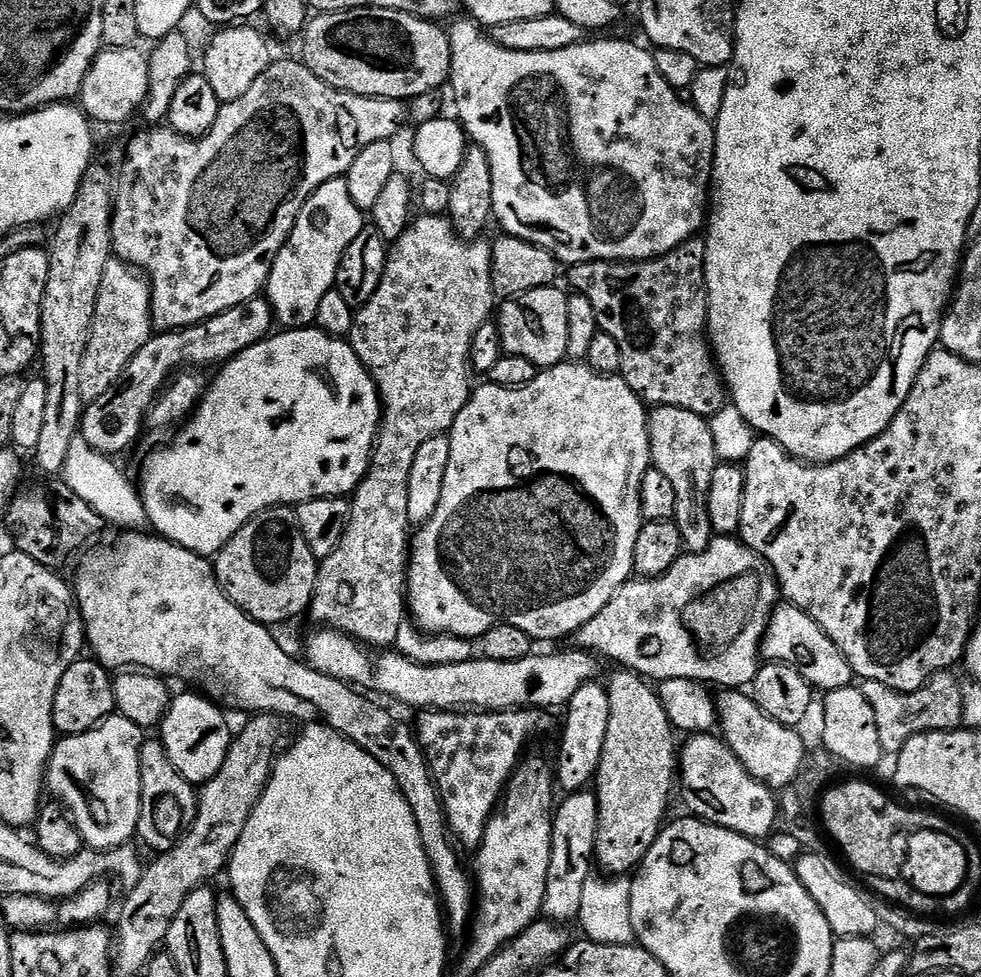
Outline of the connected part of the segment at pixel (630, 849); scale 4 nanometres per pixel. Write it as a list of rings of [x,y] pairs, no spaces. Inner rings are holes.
[[[616,670],[606,680],[606,687],[610,698],[610,727],[606,729],[606,746],[602,746],[602,762],[594,781],[598,802],[594,860],[599,871],[600,868],[604,871],[601,873],[620,878],[640,867],[650,846],[654,846],[654,842],[660,837],[665,823],[664,807],[668,804],[668,791],[674,788],[678,776],[678,736],[666,718],[666,710],[662,710],[656,688],[645,677],[631,670]]]

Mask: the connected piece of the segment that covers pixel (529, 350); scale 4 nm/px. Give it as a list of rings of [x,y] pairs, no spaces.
[[[549,286],[530,290],[525,296],[517,296],[514,300],[504,300],[499,305],[500,337],[507,355],[526,358],[534,362],[540,370],[555,368],[557,364],[565,363],[570,338],[568,311],[566,310],[569,293],[563,287],[561,288]]]

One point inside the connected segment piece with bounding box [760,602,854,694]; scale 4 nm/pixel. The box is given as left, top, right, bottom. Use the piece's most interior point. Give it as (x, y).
(792, 638)

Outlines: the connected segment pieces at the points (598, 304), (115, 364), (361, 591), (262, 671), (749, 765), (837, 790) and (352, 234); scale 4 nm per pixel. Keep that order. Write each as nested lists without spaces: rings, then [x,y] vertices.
[[[693,238],[687,240],[682,246],[678,246],[673,252],[667,252],[658,260],[634,260],[625,262],[623,260],[595,260],[594,262],[582,262],[573,264],[567,269],[568,284],[577,296],[584,296],[590,306],[594,306],[594,318],[598,318],[600,331],[610,334],[614,342],[618,342],[618,350],[622,350],[622,366],[619,375],[628,383],[630,390],[644,401],[645,405],[661,408],[662,406],[678,406],[682,410],[690,410],[694,414],[710,418],[718,414],[718,410],[726,407],[726,385],[720,374],[716,357],[710,347],[708,334],[708,287],[706,286],[706,243],[703,239]]]
[[[119,258],[109,260],[106,274],[102,274],[90,342],[79,372],[85,405],[94,402],[94,398],[102,398],[102,394],[106,394],[106,390],[118,382],[118,374],[126,370],[130,358],[134,358],[134,354],[146,346],[153,334],[152,286],[148,277]]]
[[[420,214],[409,224],[408,229],[402,234],[402,238],[398,238],[391,245],[388,253],[388,265],[384,267],[382,282],[378,282],[378,290],[374,290],[374,298],[370,298],[370,302],[366,302],[366,306],[362,306],[355,313],[350,333],[350,343],[354,354],[360,359],[362,366],[370,374],[370,378],[376,383],[376,388],[380,392],[382,419],[380,431],[376,433],[376,447],[372,450],[372,461],[368,464],[368,473],[362,478],[362,482],[350,496],[352,509],[350,510],[350,522],[346,526],[346,534],[342,534],[342,542],[338,542],[334,554],[330,554],[324,560],[319,561],[310,616],[313,616],[320,623],[317,625],[333,632],[343,632],[344,635],[351,636],[353,640],[367,646],[369,649],[391,649],[396,642],[396,627],[400,624],[406,612],[406,577],[410,555],[410,525],[408,523],[410,518],[410,466],[414,466],[414,454],[418,454],[422,442],[427,442],[429,438],[443,436],[451,432],[454,426],[454,418],[458,418],[458,414],[462,414],[462,406],[466,406],[468,397],[474,391],[474,383],[472,384],[474,373],[470,367],[470,350],[474,342],[474,334],[478,334],[478,330],[482,330],[482,326],[489,323],[491,316],[488,315],[491,312],[493,315],[497,300],[496,291],[492,288],[491,243],[484,238],[463,240],[454,230],[454,226],[447,215],[425,216]]]
[[[140,530],[125,531],[113,548],[94,553],[76,572],[74,599],[84,620],[84,639],[90,652],[92,648],[91,655],[109,670],[143,670],[161,678],[193,676],[196,680],[212,679],[211,695],[221,696],[216,697],[221,701],[229,700],[244,708],[256,708],[252,710],[277,718],[289,716],[292,720],[304,720],[308,724],[323,724],[366,750],[368,756],[382,762],[382,766],[394,774],[394,782],[398,782],[406,802],[410,802],[410,810],[414,810],[418,834],[422,834],[422,846],[432,867],[447,927],[451,931],[452,928],[456,932],[463,928],[465,931],[474,915],[474,880],[469,869],[467,872],[460,865],[457,845],[450,835],[448,821],[444,819],[444,807],[436,783],[432,781],[432,771],[428,769],[413,729],[409,725],[407,728],[394,713],[387,712],[370,697],[363,696],[360,693],[363,691],[314,670],[307,662],[292,660],[291,654],[272,637],[271,627],[250,619],[238,605],[228,600],[228,595],[216,581],[215,567],[205,557],[162,536],[144,534]]]
[[[724,690],[715,697],[718,728],[724,743],[734,750],[734,754],[742,762],[742,766],[755,780],[761,780],[773,790],[782,790],[800,773],[806,763],[804,740],[796,728],[788,728],[784,724],[774,722],[752,701],[751,695],[744,690]]]
[[[848,780],[845,784],[836,782],[825,791],[818,804],[823,827],[832,835],[832,840],[844,851],[844,856],[868,878],[897,879],[902,872],[902,856],[896,853],[896,839],[900,835],[913,832],[948,832],[950,826],[940,816],[928,812],[911,812],[900,804],[895,804],[884,792],[879,792],[872,784],[860,780]]]
[[[347,179],[326,182],[310,194],[306,206],[302,206],[302,214],[298,214],[298,222],[294,222],[290,238],[277,254],[276,263],[268,275],[266,299],[275,323],[281,329],[315,325],[322,298],[335,289],[338,266],[342,262],[342,254],[346,254],[346,246],[350,246],[350,242],[354,242],[365,227],[365,213],[354,206]]]

